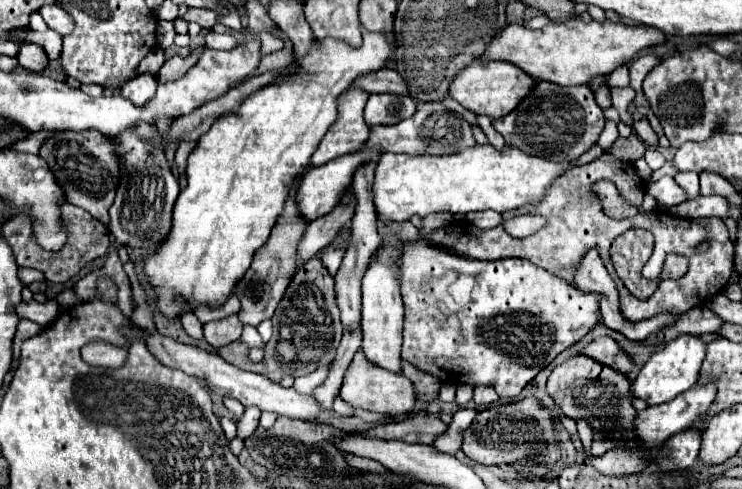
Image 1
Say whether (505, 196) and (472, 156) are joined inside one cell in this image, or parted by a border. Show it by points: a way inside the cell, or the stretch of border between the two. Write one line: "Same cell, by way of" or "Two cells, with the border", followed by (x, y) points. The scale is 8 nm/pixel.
Same cell, by way of (500, 199)

